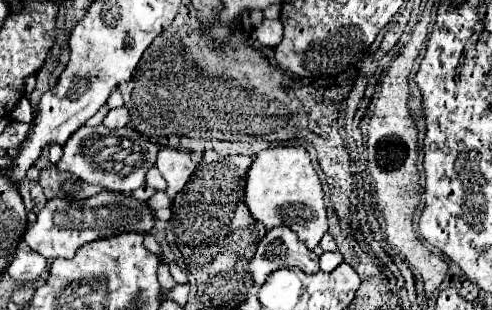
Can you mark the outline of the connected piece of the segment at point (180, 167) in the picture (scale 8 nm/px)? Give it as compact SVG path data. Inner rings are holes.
M165 147L165 149L159 151L157 169L161 171L163 179L169 185L167 195L173 197L181 191L181 187L187 183L187 179L195 171L195 161L191 159L189 151L179 151L179 149Z

